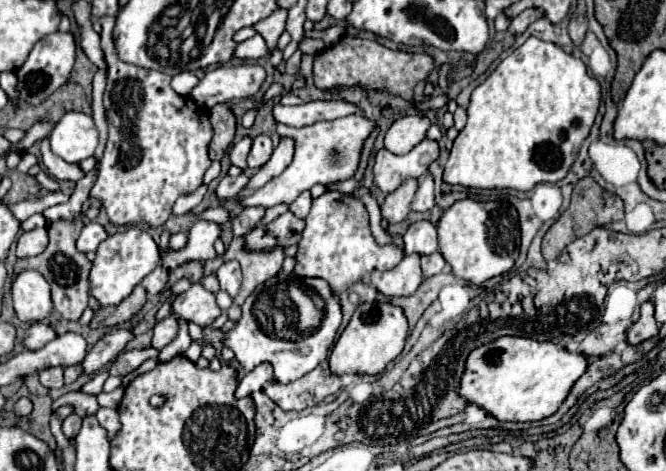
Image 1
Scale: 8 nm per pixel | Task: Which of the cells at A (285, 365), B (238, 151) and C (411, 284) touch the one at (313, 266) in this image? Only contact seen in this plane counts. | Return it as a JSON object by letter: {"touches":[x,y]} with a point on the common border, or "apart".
{"A":{"touches":[325,281]},"B":"apart","C":{"touches":[387,269]}}

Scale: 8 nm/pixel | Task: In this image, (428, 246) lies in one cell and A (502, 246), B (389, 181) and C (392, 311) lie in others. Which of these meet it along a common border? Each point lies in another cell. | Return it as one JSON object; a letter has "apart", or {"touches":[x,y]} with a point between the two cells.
{"A":{"touches":[438,238]},"B":"apart","C":"apart"}

